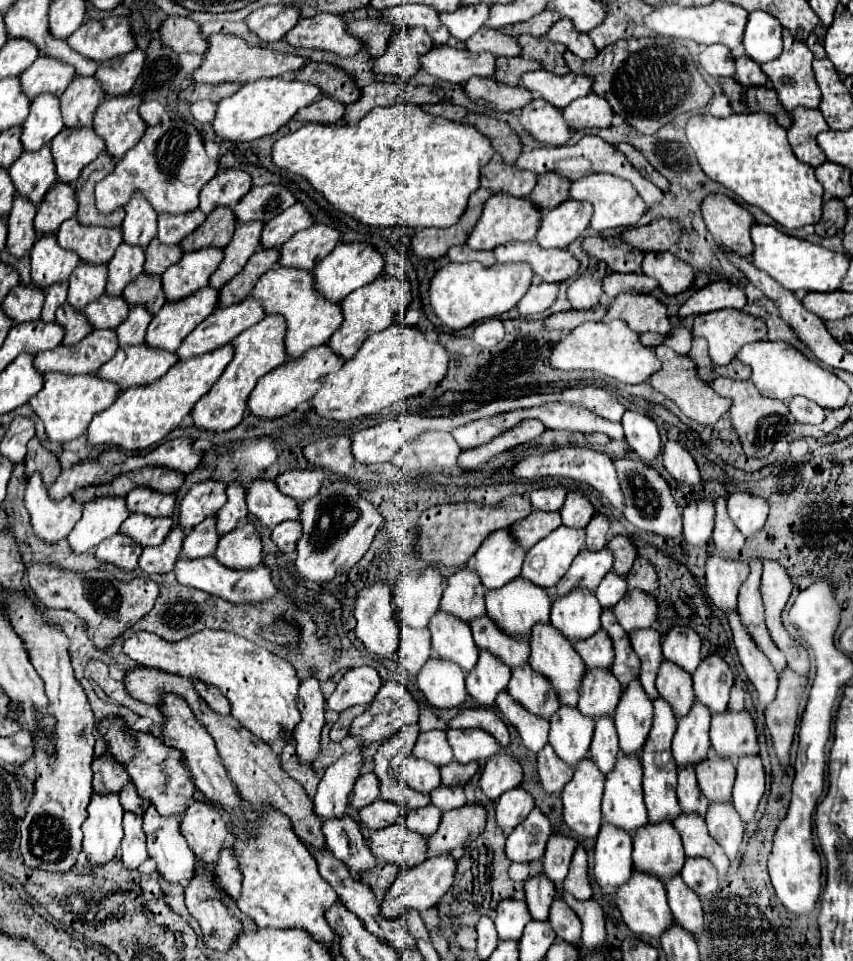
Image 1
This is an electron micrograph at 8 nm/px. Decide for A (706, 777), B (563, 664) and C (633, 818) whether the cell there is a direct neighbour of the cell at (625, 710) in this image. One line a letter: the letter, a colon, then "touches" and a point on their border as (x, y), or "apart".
A: apart
B: apart
C: touches (629, 756)

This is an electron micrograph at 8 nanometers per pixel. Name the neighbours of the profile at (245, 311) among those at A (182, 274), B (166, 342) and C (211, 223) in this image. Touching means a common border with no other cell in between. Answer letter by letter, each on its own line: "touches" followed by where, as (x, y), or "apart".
A: apart
B: touches (193, 329)
C: apart

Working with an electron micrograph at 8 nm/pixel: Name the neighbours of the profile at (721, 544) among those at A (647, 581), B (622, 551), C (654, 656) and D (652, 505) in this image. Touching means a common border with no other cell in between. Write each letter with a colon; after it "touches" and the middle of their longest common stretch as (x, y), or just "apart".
A: apart
B: apart
C: apart
D: apart

